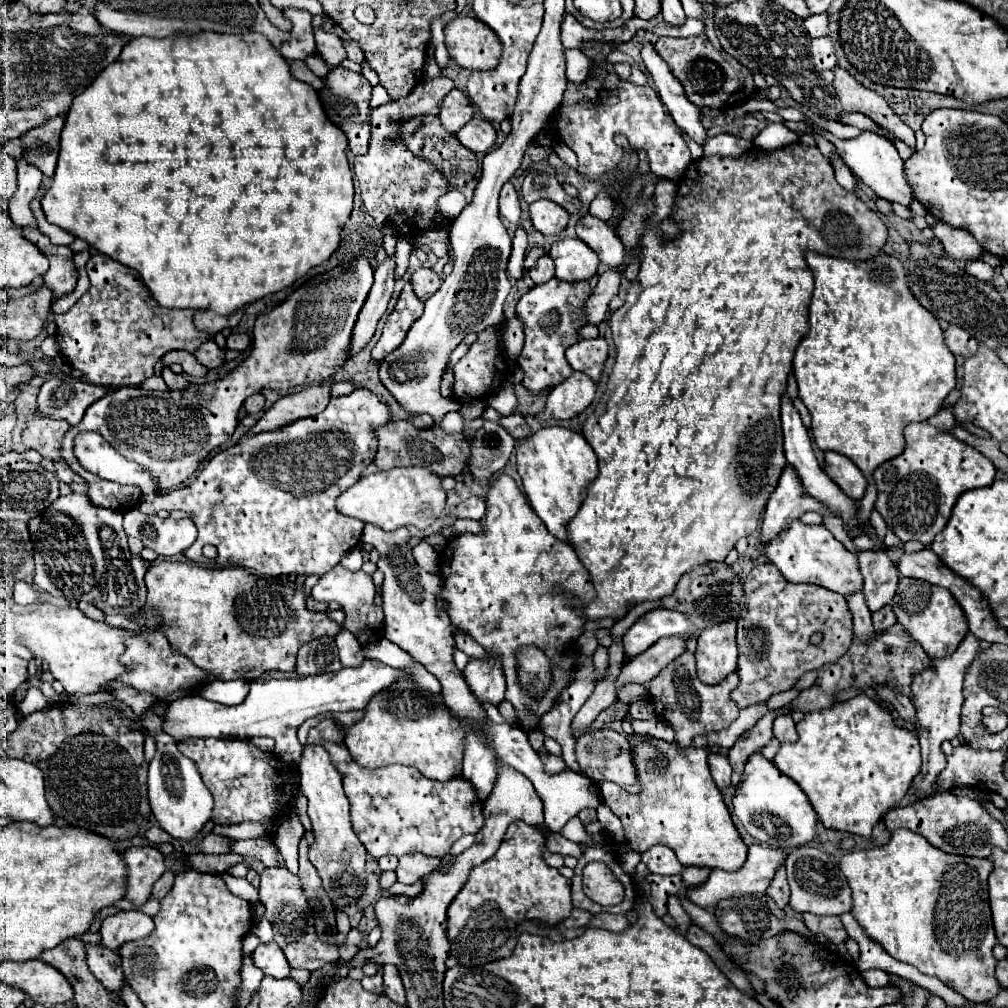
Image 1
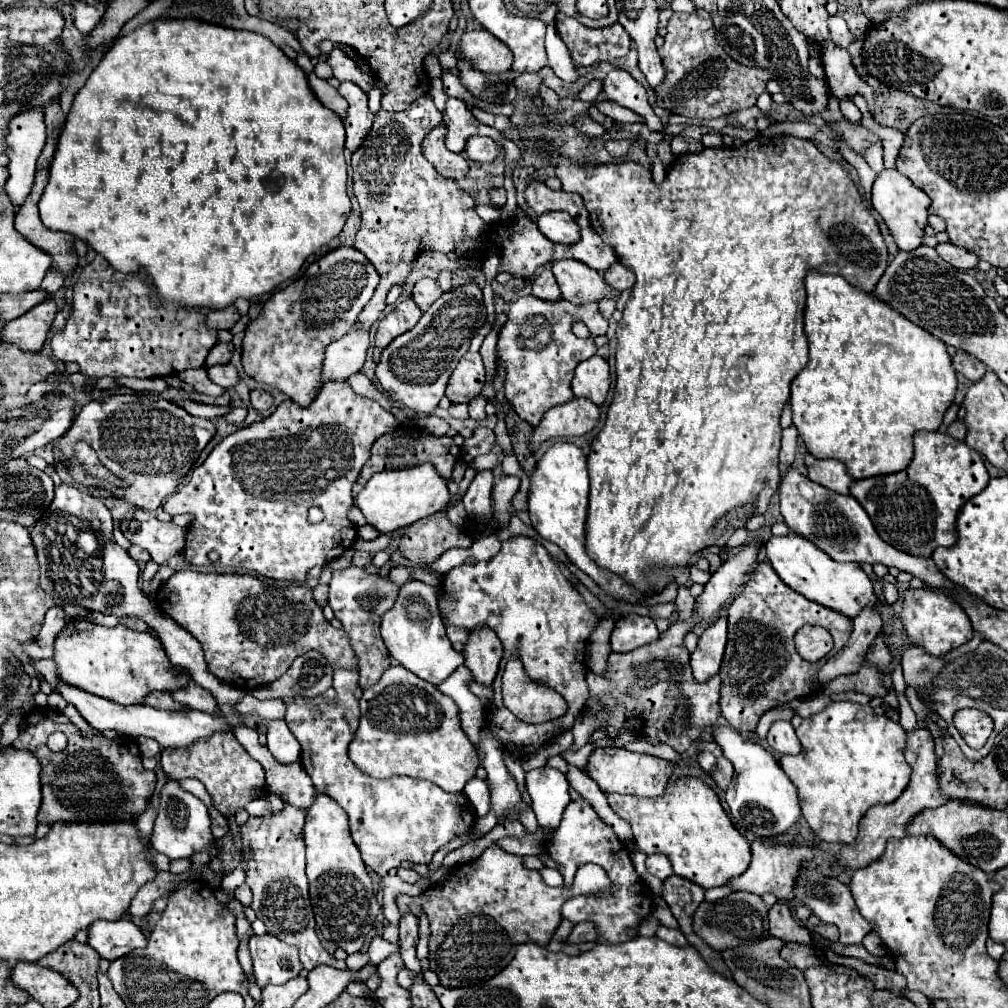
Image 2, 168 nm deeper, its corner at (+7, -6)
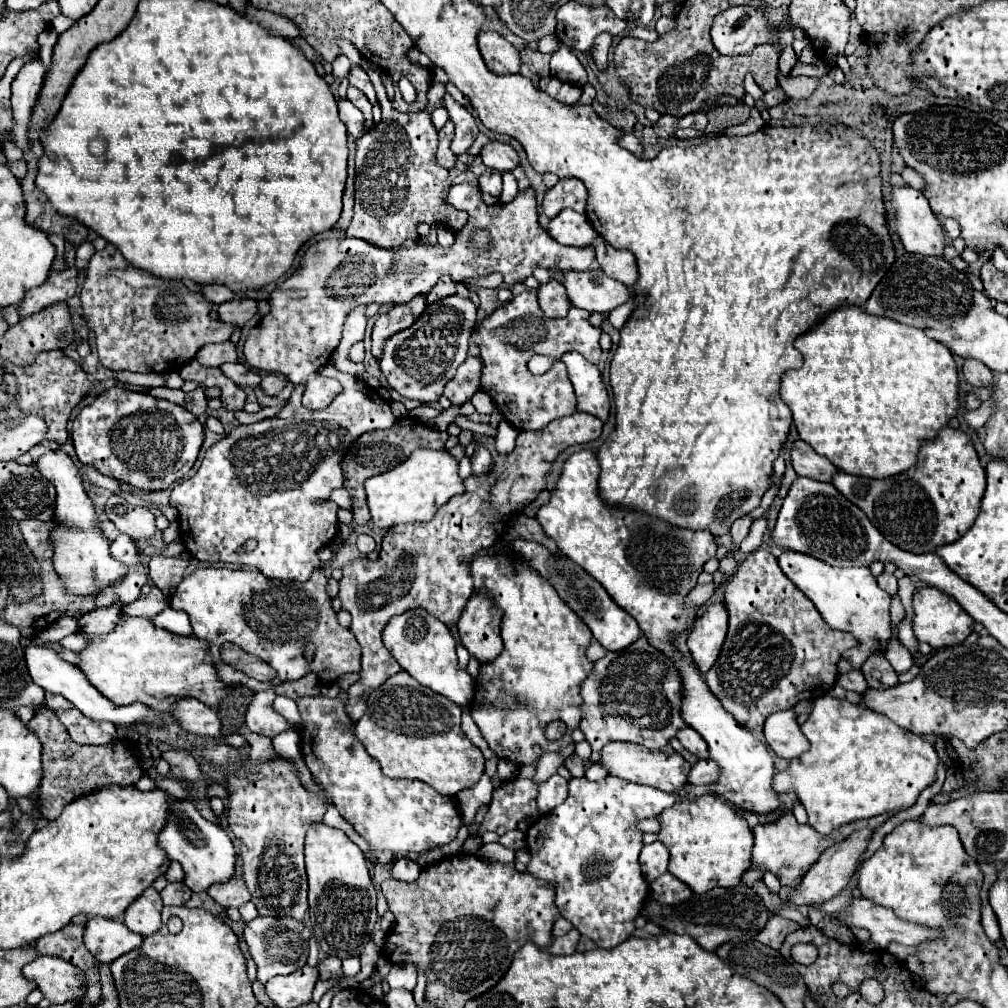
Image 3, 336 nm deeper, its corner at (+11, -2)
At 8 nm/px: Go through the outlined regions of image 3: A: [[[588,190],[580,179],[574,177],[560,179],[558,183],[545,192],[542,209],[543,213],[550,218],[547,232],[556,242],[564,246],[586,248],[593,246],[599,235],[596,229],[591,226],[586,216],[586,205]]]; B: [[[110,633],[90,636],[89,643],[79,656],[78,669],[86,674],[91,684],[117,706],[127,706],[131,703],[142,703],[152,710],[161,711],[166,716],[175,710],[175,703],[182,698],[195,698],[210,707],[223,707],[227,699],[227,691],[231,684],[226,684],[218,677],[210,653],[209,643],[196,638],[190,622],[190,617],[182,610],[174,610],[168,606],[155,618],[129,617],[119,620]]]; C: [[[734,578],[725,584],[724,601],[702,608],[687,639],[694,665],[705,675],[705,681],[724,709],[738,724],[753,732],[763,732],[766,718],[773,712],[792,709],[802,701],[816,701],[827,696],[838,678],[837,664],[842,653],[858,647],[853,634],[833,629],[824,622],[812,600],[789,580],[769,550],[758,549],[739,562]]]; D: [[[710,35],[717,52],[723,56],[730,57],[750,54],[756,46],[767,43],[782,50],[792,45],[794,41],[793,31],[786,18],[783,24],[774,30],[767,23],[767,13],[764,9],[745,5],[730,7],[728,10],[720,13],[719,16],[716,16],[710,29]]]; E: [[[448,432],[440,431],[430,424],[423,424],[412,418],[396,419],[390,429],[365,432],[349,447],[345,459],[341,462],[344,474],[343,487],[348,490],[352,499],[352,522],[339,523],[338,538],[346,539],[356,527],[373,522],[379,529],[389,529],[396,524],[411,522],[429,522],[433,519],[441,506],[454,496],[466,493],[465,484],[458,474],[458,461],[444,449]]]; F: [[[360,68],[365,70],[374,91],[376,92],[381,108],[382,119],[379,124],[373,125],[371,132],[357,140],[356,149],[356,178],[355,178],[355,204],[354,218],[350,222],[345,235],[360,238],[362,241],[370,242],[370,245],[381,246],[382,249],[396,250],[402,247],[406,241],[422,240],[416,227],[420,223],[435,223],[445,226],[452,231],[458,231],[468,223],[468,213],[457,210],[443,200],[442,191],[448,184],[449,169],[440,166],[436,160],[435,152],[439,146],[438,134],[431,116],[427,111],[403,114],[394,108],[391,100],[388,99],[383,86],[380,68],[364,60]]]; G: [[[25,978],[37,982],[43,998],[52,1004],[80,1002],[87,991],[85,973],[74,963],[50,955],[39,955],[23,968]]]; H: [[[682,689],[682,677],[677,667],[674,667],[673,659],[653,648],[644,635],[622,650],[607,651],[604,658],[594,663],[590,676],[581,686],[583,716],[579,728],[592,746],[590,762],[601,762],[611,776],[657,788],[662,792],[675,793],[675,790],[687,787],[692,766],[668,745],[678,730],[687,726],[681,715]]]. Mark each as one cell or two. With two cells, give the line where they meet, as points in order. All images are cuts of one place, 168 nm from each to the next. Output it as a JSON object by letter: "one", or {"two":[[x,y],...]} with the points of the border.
{"A":{"two":[[584,213],[571,208],[564,208],[550,219]]},"B":{"two":[[151,619],[158,627],[173,633],[183,636],[192,635]]},"C":{"two":[[722,603],[725,605],[728,614],[727,631],[715,661],[705,674]]},"D":"one","E":{"two":[[444,449],[418,448],[399,464],[370,477],[363,484],[363,487],[371,520]]},"F":"one","G":"one","H":{"two":[[667,745],[660,749],[650,749],[634,742],[613,740],[601,749],[599,761]]}}

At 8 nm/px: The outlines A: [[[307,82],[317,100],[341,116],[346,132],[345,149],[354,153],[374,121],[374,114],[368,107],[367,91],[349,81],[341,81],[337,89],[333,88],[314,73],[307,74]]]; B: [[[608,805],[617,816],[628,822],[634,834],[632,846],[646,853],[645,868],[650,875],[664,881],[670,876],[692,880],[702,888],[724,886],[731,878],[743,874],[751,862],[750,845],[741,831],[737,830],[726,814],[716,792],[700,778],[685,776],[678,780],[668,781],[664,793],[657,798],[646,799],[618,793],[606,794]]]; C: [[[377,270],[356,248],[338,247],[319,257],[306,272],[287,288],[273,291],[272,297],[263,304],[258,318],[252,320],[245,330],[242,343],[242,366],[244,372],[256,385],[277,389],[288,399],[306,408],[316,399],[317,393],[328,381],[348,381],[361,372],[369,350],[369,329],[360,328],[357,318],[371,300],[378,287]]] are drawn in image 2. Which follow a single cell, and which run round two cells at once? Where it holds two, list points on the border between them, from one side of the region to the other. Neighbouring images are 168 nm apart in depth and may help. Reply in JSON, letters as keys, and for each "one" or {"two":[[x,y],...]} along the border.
{"A":{"two":[[337,88],[337,91],[346,102],[345,112],[340,115]]},"B":{"two":[[647,855],[652,852],[660,852],[671,865],[674,874]]},"C":{"two":[[357,321],[344,335],[332,341],[324,349],[318,380],[318,387],[320,389]]}}

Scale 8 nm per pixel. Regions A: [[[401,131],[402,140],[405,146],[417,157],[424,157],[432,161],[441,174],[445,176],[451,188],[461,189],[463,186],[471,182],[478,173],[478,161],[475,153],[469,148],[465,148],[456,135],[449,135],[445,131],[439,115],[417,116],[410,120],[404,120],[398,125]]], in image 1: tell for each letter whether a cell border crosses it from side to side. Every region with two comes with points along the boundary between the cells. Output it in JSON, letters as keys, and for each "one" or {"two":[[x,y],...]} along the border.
{"A":"one"}

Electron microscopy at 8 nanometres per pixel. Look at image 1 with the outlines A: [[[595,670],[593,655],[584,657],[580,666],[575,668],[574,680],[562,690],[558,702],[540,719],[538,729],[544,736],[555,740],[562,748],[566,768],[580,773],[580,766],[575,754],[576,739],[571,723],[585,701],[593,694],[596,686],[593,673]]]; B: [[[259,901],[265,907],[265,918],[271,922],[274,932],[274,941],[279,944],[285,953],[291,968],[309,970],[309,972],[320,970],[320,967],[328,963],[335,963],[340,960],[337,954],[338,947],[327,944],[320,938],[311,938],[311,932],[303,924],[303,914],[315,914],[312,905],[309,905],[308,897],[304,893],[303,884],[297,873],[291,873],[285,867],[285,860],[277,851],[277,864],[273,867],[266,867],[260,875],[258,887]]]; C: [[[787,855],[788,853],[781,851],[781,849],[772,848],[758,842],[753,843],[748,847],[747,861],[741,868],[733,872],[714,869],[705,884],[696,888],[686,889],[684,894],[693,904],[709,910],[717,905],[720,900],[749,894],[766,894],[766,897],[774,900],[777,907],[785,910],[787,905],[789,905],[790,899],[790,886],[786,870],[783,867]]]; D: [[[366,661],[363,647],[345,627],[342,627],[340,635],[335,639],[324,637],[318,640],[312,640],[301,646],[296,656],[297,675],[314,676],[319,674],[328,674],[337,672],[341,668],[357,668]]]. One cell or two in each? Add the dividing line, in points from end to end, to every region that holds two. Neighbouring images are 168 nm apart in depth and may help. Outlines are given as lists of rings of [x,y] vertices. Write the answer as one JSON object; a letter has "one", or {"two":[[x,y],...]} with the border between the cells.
{"A":"one","B":"one","C":{"two":[[782,865],[772,877],[766,893]]},"D":{"two":[[334,639],[339,660],[344,666]]}}

